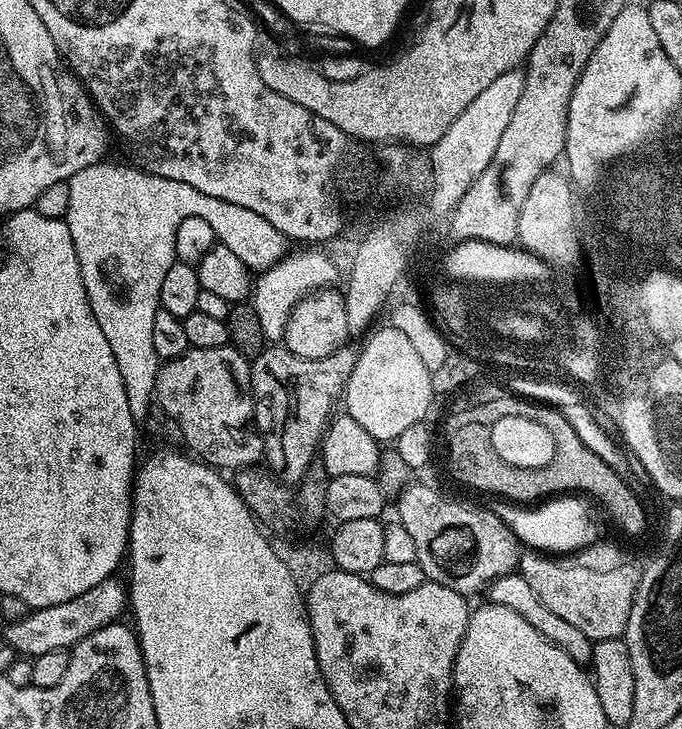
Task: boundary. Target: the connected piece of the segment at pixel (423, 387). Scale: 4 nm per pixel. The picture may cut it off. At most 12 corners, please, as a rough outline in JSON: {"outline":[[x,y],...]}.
{"outline":[[380,328],[359,349],[342,404],[395,442],[432,406],[410,338]]}

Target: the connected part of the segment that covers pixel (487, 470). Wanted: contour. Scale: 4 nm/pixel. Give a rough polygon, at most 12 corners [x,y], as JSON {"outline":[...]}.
{"outline":[[564,424],[546,466],[502,462],[475,425],[453,437],[449,474],[517,506],[632,489]]}

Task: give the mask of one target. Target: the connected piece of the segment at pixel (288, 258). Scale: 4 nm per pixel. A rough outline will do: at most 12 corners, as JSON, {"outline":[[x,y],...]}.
{"outline":[[308,246],[254,284],[264,339],[283,337],[297,300],[335,285],[336,264]]}

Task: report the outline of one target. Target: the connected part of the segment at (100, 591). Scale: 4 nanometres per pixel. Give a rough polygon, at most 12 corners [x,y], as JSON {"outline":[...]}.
{"outline":[[123,579],[29,611],[3,639],[24,658],[71,649],[115,624]]}

